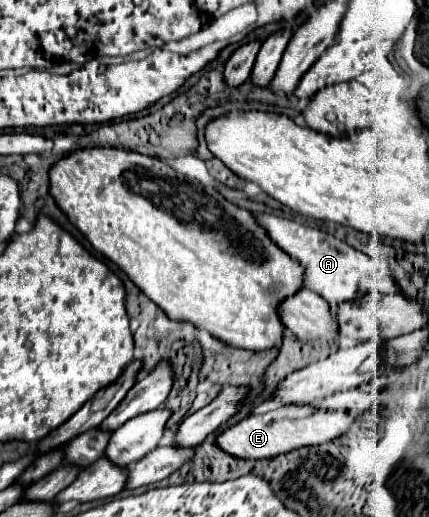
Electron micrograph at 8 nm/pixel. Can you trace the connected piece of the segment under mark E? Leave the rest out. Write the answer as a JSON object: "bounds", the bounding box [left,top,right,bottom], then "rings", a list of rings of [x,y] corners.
{"bounds":[216,405,354,459],"rings":[[[284,405],[280,409],[268,411],[264,415],[252,415],[246,417],[244,421],[228,427],[216,437],[216,445],[224,449],[232,457],[240,459],[270,459],[282,453],[288,453],[292,449],[308,447],[308,445],[320,445],[330,439],[336,439],[348,427],[352,425],[354,417],[350,413],[334,411],[334,413],[324,413],[318,411],[314,405]]]}

